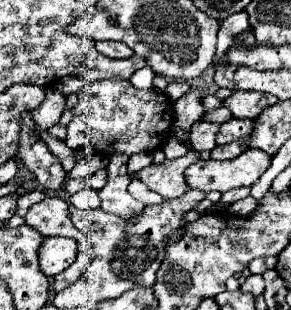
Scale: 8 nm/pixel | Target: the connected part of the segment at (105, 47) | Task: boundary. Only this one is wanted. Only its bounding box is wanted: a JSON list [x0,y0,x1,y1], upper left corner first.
[95,40,135,58]

